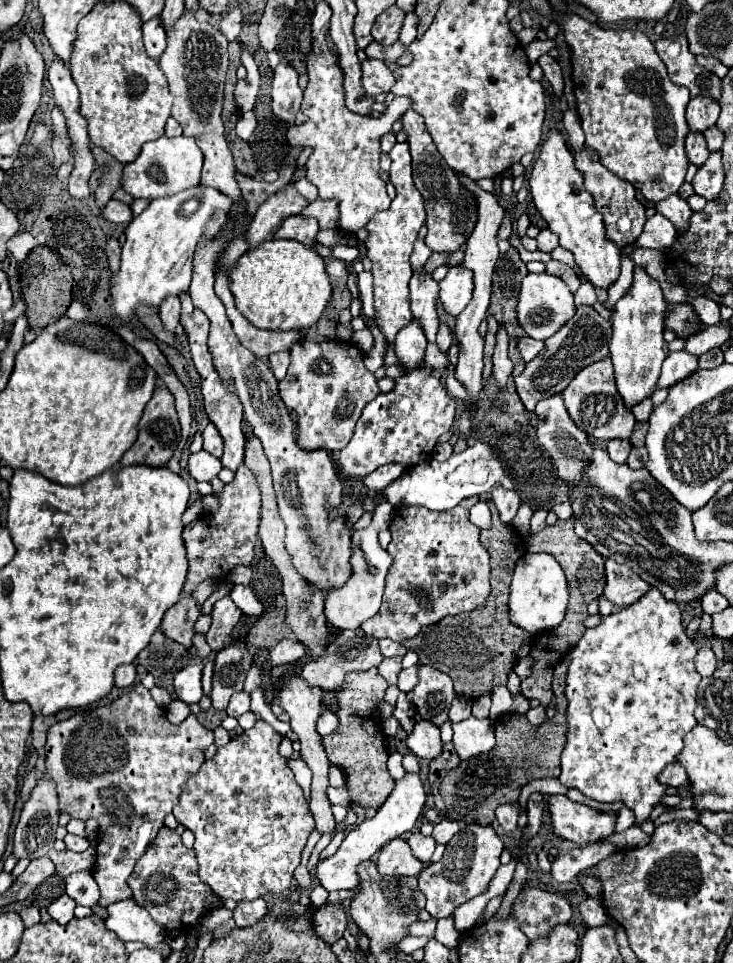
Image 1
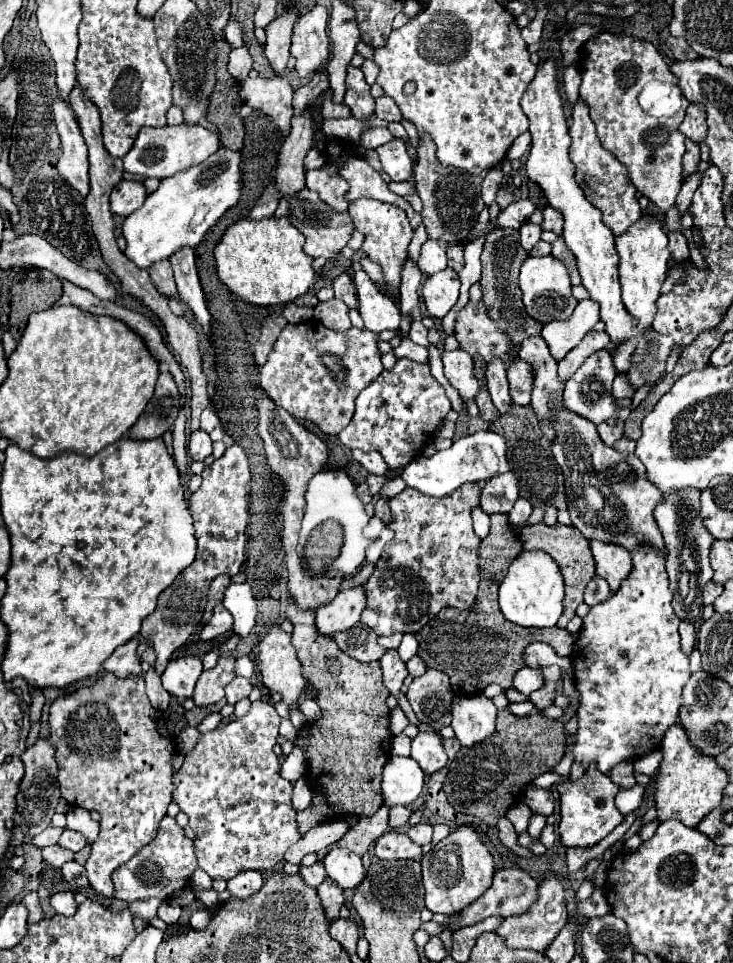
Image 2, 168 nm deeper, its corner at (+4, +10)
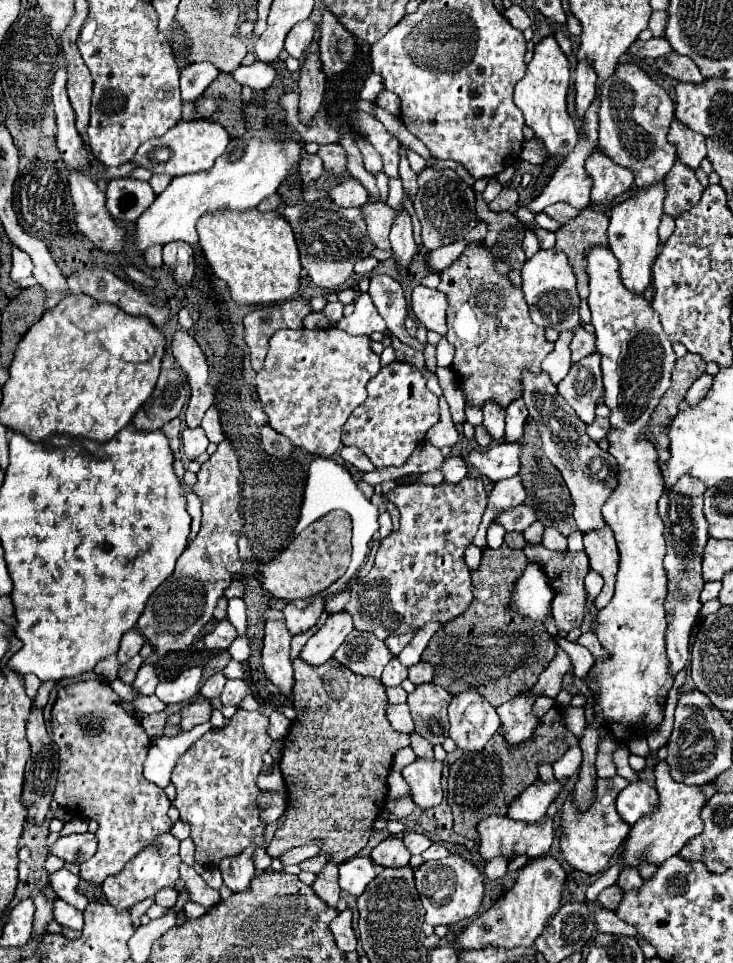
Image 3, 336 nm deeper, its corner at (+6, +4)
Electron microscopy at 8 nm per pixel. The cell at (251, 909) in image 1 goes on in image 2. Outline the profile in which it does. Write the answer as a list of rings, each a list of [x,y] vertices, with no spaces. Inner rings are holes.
[[[244,871],[244,873],[240,873],[228,881],[228,891],[232,897],[248,899],[254,893],[258,893],[262,885],[264,885],[264,879],[258,871]]]

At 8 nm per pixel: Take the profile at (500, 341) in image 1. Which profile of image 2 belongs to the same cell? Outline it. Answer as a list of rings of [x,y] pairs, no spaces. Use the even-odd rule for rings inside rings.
[[[494,359],[486,367],[486,379],[488,379],[488,391],[492,397],[492,403],[500,413],[510,411],[510,395],[508,395],[508,379],[506,379],[506,363],[502,359]]]

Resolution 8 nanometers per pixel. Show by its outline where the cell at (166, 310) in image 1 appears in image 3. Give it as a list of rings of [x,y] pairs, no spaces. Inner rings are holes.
[[[154,245],[152,249],[148,249],[148,251],[144,253],[144,257],[146,257],[146,263],[148,263],[150,267],[158,267],[158,265],[162,265],[162,247]]]

